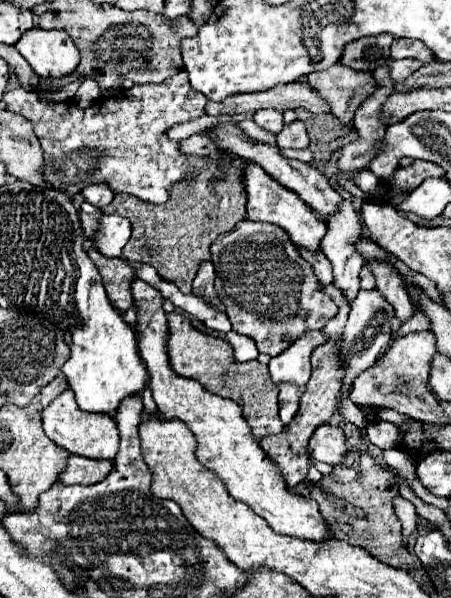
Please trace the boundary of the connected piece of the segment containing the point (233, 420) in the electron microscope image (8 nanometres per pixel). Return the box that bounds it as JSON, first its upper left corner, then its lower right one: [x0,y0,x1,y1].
[131,278,333,542]

